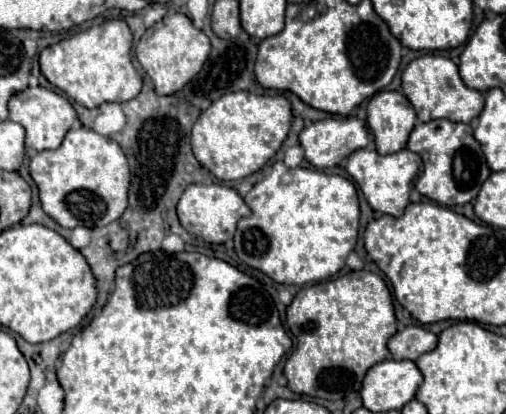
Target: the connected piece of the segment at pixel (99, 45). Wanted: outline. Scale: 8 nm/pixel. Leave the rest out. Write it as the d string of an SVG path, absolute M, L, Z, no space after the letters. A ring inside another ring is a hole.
M107 20L43 48L39 54L41 74L51 86L85 108L97 108L105 102L127 102L141 90L141 76L131 62L131 44L129 26L123 20Z

